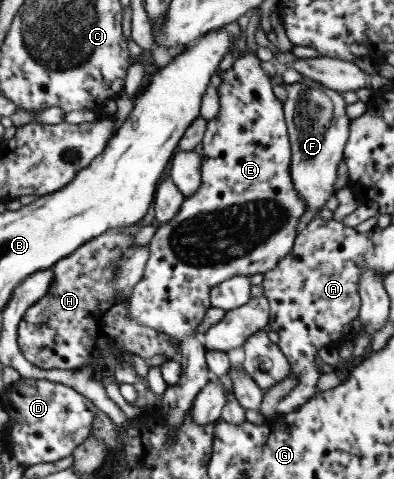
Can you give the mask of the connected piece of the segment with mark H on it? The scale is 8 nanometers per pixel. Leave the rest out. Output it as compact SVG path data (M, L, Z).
M139 226L127 229L108 228L53 265L53 281L47 295L24 313L17 328L20 352L32 366L40 369L66 369L66 371L90 366L102 376L103 358L110 353L117 358L118 363L123 361L123 356L126 354L136 355L143 360L155 355L164 355L166 360L176 360L180 347L171 341L168 334L139 325L129 315L129 304L134 294L134 287L142 279L146 261L150 257L148 243L130 248L138 230L140 230Z

